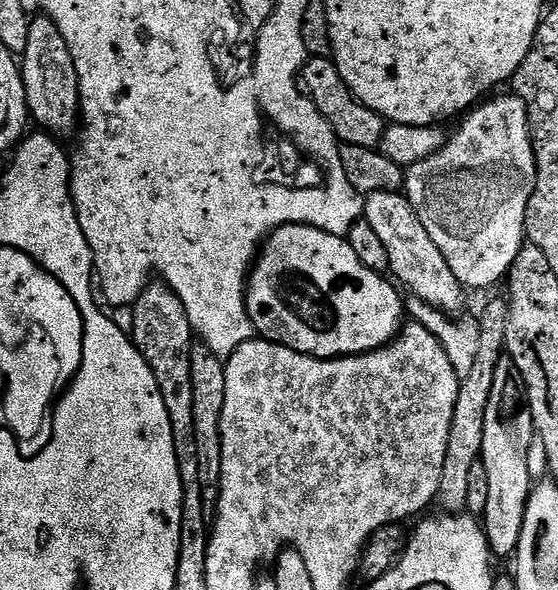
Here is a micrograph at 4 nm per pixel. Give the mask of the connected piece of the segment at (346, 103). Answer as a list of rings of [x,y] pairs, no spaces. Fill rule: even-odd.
[[[323,54],[312,55],[307,63],[299,69],[297,80],[306,96],[313,102],[313,106],[317,106],[317,110],[321,110],[323,117],[333,126],[335,135],[343,144],[373,149],[378,149],[382,145],[385,131],[383,117],[378,116],[373,110],[369,110],[369,106],[362,104],[351,93],[349,86],[341,78],[339,71],[335,69],[334,59]]]

